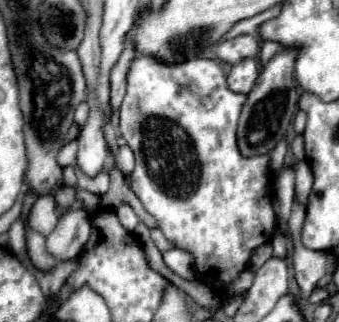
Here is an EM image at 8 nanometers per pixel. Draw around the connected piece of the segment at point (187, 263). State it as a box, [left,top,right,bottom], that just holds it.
[163,248,197,281]

